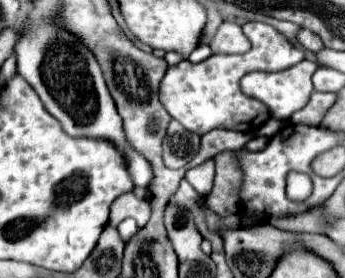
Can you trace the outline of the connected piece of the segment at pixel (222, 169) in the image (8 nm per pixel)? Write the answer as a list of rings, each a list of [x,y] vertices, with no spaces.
[[[222,152],[215,156],[214,185],[208,194],[208,206],[218,216],[228,216],[238,212],[238,180],[242,172],[238,172],[238,164],[234,160],[234,152]]]

